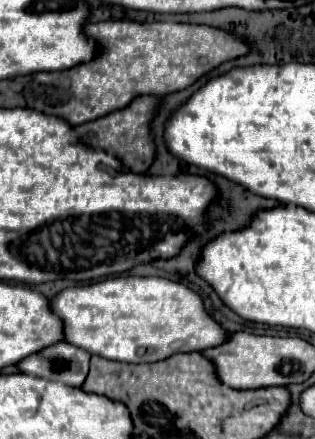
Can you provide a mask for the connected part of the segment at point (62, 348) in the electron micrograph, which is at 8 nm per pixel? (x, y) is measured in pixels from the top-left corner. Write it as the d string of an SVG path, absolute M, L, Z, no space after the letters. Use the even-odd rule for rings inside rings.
M56 343L26 357L22 363L18 363L18 367L22 373L34 377L80 387L88 375L90 355L88 351L80 351L80 347L72 347L70 343Z

